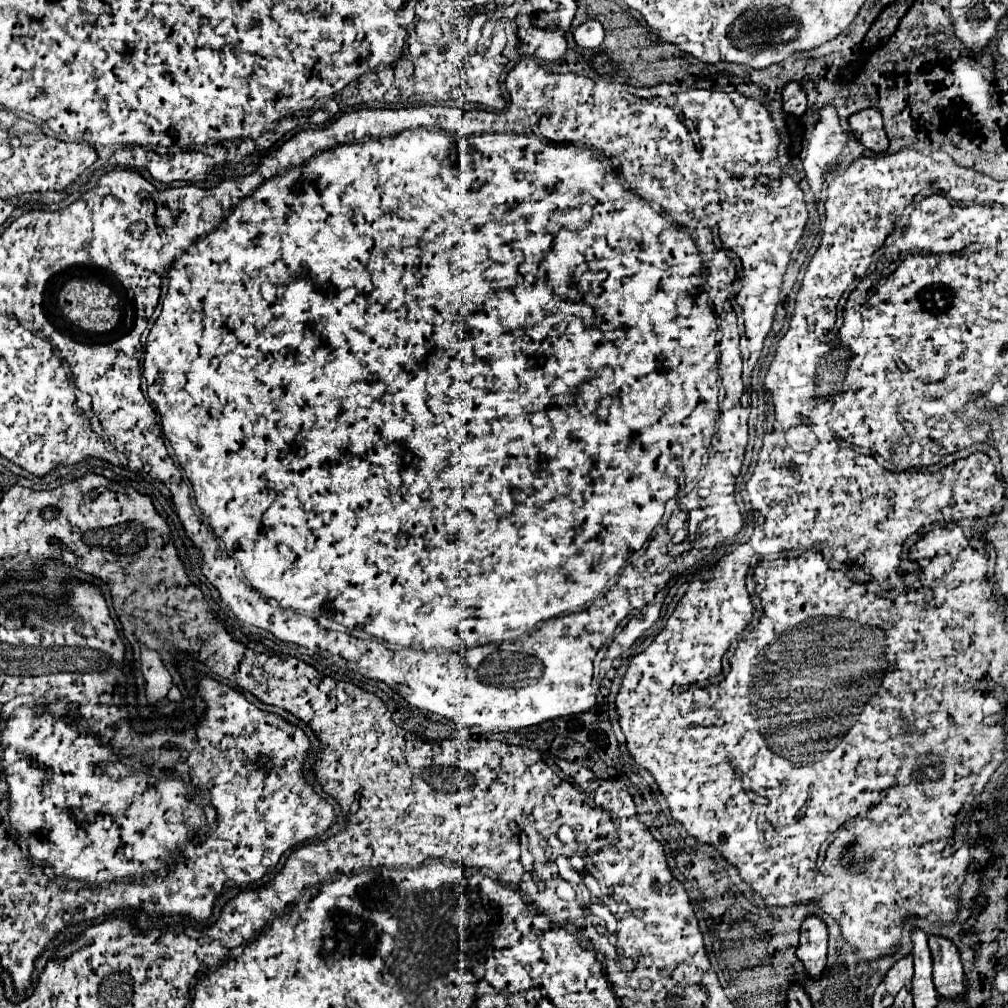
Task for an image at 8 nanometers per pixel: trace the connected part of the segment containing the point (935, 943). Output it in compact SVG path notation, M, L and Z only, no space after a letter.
M928 936L930 952L934 960L934 986L936 992L946 998L964 994L962 962L956 944L944 936Z

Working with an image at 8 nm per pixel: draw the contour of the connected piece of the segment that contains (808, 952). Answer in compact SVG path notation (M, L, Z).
M808 916L800 928L798 958L806 966L806 974L818 978L826 968L826 944L828 944L828 926L818 916Z

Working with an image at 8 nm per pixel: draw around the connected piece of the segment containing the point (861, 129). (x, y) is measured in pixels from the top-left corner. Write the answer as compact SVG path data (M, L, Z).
M866 108L850 116L852 136L874 152L884 152L888 148L888 138L882 128L882 116L876 108Z

